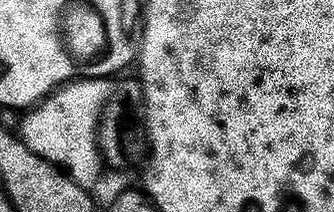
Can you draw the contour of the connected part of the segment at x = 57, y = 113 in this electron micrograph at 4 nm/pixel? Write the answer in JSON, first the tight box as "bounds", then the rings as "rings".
{"bounds":[18,75,113,186],"rings":[[[99,75],[73,78],[61,84],[55,92],[23,113],[24,121],[18,127],[18,135],[24,144],[42,158],[57,165],[74,182],[90,186],[100,176],[102,157],[98,143],[100,122],[104,107],[112,96],[113,81],[99,80]]]}

